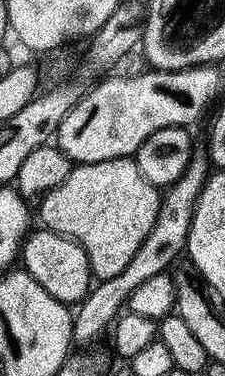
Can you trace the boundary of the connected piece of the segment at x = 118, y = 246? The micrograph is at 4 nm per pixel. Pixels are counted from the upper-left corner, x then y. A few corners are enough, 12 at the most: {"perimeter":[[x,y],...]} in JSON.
{"perimeter":[[133,157],[74,164],[41,222],[78,241],[97,281],[157,222]]}

